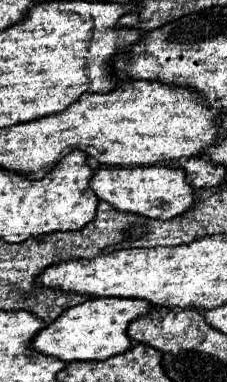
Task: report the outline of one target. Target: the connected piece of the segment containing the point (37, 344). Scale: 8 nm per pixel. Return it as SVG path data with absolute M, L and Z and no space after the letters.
M92 298L84 304L64 310L60 318L56 318L32 340L32 348L64 362L106 360L110 356L126 352L132 346L132 340L126 334L128 324L140 316L146 316L152 308L154 304L136 298Z

